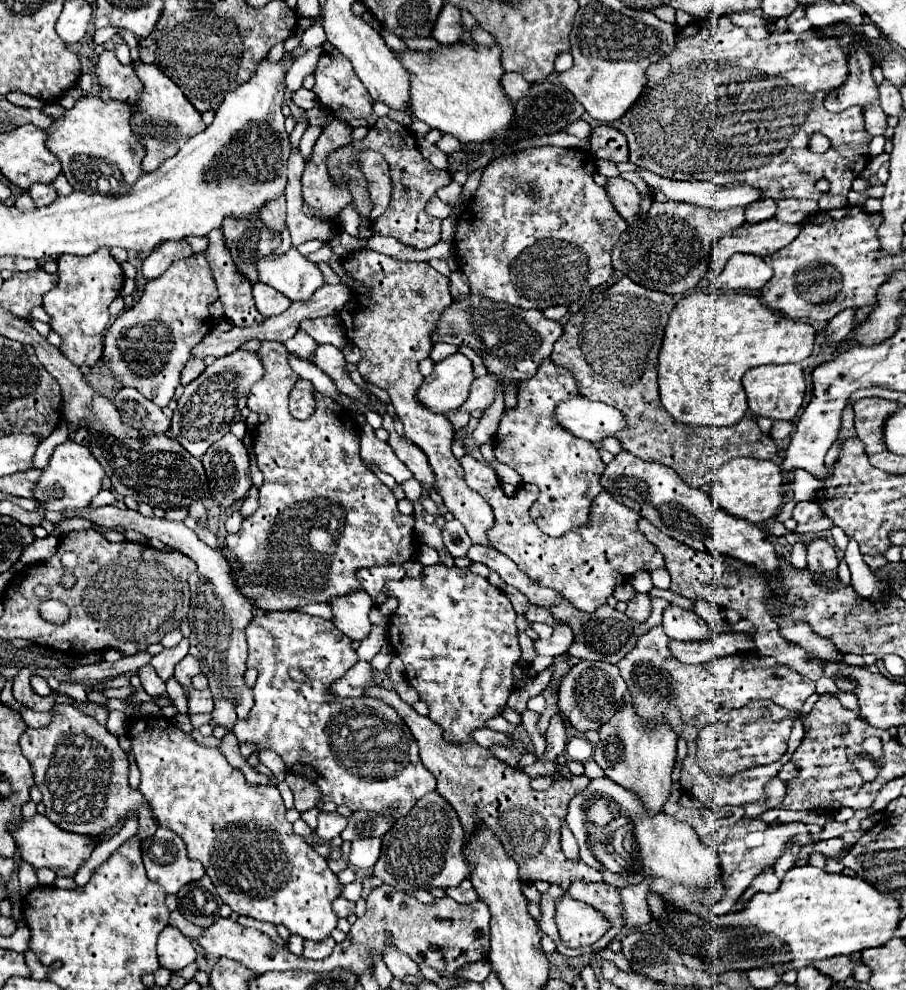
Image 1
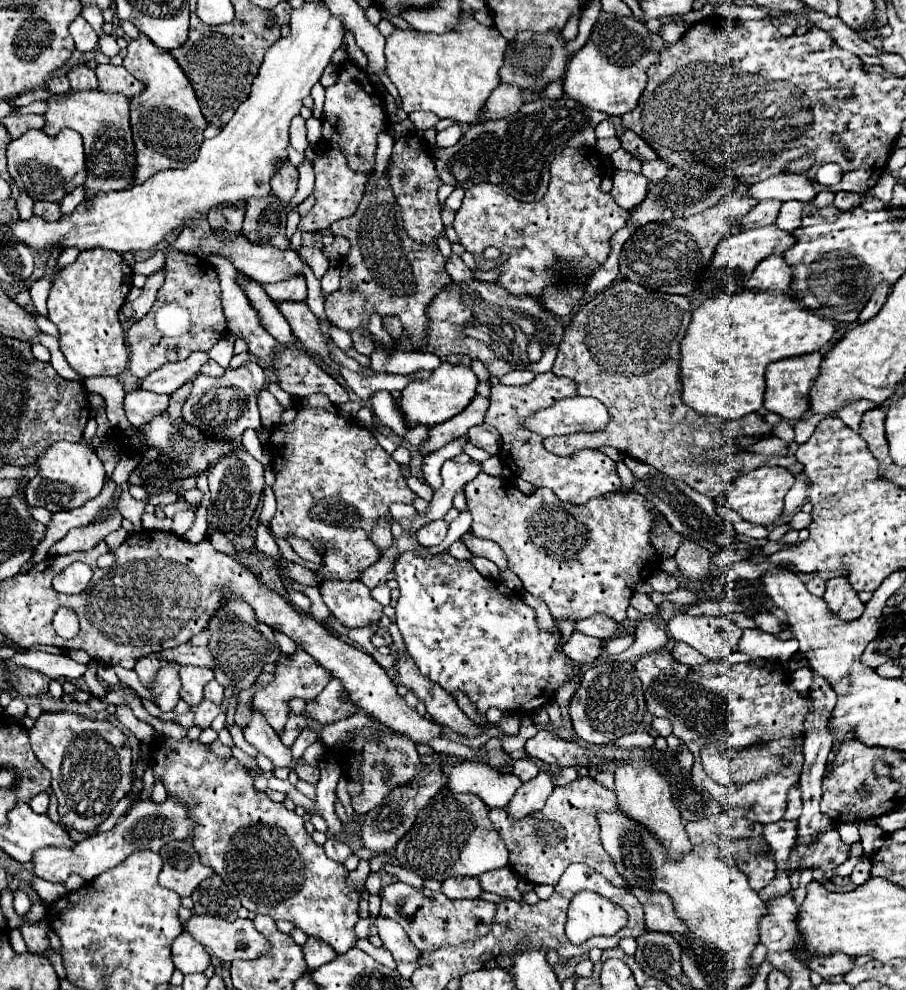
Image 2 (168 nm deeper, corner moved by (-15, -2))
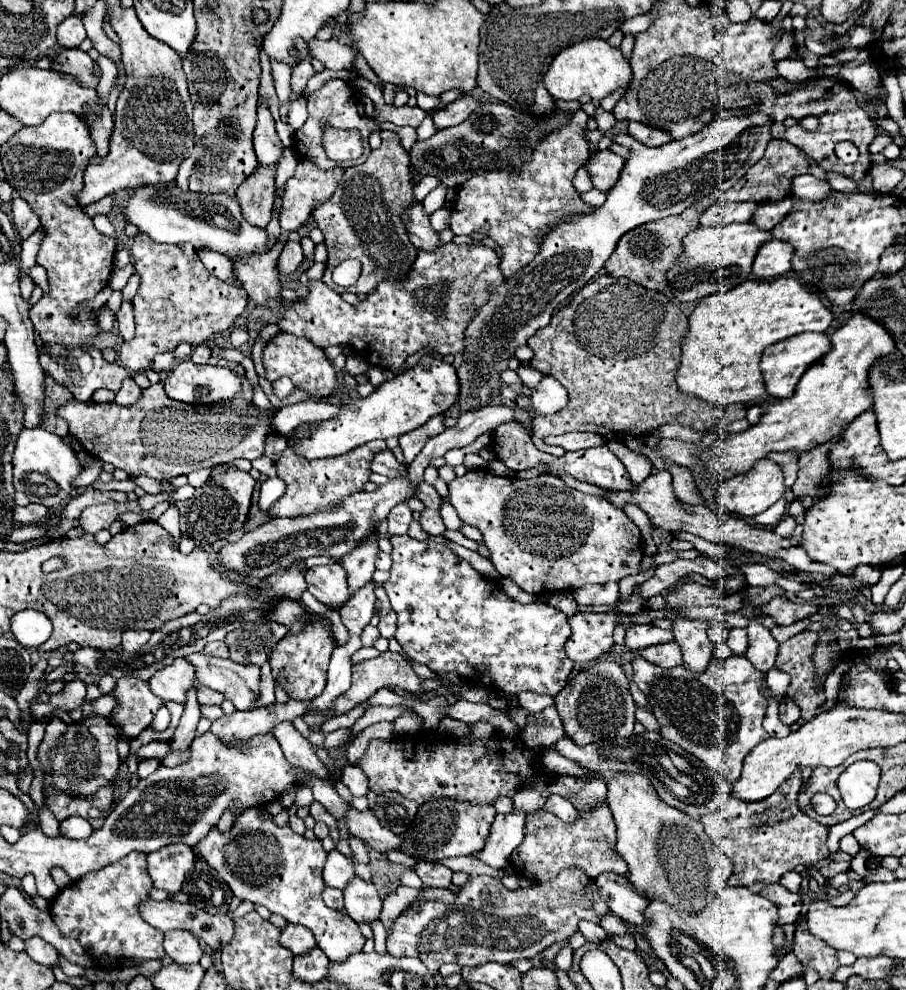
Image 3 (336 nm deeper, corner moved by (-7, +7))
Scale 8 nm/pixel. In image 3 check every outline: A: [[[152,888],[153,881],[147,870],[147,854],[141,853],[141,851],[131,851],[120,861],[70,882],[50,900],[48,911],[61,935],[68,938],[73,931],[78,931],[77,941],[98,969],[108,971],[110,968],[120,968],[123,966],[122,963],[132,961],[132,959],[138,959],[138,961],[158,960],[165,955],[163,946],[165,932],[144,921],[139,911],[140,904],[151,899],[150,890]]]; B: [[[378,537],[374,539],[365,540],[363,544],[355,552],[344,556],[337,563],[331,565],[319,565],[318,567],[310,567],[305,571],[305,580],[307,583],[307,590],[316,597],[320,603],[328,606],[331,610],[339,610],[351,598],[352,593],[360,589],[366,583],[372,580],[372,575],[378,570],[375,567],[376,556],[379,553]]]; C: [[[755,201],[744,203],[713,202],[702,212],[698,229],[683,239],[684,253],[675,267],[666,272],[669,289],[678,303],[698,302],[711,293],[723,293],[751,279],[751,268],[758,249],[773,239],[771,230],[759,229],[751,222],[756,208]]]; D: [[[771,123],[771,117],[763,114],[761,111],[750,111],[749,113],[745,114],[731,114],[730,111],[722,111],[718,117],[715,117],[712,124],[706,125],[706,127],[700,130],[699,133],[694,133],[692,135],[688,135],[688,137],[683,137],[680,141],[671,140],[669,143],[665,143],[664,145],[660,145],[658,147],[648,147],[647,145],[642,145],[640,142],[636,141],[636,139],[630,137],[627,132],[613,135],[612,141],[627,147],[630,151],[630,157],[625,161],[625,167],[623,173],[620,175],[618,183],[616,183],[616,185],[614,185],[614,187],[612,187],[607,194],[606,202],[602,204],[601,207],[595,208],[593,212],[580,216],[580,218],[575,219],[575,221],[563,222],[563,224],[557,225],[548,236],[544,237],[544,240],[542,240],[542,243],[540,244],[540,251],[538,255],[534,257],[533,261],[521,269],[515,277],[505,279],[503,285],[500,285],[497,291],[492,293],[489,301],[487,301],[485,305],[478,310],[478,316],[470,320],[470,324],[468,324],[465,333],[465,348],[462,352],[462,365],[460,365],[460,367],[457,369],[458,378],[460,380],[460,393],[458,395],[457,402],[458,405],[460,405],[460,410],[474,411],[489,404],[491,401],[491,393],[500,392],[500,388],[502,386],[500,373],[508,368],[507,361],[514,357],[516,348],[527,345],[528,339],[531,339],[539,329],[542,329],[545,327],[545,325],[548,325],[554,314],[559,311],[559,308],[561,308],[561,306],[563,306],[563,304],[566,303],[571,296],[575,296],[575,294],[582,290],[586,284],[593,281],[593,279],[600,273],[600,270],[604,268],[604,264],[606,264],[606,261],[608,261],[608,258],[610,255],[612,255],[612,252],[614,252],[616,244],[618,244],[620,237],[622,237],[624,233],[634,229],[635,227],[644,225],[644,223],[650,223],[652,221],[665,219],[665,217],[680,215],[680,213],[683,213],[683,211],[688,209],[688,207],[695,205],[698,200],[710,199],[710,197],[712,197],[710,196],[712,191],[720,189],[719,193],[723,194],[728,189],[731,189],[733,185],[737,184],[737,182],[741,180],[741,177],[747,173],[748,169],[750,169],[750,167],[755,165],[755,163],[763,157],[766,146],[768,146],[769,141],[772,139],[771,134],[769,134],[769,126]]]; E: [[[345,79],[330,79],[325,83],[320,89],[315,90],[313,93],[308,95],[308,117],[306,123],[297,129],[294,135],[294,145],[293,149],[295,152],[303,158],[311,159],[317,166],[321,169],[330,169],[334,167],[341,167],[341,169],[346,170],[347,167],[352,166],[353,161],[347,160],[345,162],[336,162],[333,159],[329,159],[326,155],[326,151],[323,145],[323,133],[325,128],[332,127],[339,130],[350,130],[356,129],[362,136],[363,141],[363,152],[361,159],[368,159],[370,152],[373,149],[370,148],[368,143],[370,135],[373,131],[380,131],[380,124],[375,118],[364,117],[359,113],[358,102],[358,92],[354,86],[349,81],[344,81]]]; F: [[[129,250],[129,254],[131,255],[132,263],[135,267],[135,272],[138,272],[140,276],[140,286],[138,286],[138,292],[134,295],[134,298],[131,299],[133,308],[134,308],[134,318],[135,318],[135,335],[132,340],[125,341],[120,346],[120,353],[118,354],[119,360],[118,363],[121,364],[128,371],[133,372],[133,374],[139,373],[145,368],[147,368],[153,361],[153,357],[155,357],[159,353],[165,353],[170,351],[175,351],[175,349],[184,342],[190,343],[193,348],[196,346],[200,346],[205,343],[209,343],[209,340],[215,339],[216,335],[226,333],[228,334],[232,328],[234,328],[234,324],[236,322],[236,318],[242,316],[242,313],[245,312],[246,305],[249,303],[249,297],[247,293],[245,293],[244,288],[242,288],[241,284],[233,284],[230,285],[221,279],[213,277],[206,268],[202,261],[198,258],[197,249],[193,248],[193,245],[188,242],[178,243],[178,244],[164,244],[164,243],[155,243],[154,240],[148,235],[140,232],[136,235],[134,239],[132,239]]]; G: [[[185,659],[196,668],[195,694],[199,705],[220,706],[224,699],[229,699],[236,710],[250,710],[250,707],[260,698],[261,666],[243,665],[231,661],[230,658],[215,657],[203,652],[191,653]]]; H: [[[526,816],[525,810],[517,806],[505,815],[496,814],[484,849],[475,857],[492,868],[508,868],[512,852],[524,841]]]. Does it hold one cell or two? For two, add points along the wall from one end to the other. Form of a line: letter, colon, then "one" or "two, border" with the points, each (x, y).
A: one
B: two, border (338, 562), (345, 570), (347, 584), (352, 592)
C: two, border (750, 221), (725, 224), (701, 226)
D: one
E: one
F: one
G: two, border (196, 684), (207, 685), (218, 691), (225, 698)
H: one

